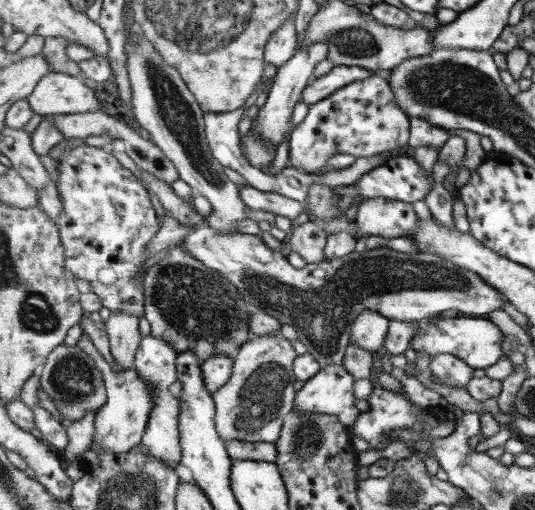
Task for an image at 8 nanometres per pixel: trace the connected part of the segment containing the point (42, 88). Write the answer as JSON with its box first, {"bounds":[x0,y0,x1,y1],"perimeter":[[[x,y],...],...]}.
{"bounds":[27,74,102,115],"perimeter":[[[47,74],[27,99],[32,109],[41,115],[102,110],[95,90],[91,90],[81,78],[69,74]]]}

